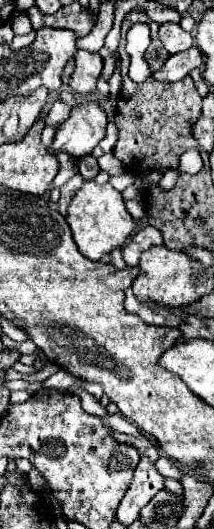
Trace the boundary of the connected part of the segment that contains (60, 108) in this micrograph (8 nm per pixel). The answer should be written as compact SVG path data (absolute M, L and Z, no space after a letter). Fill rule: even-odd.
M55 101L53 107L49 109L47 117L45 117L45 123L47 123L49 127L59 127L59 125L69 117L69 111L71 111L71 109L69 109L63 101Z

